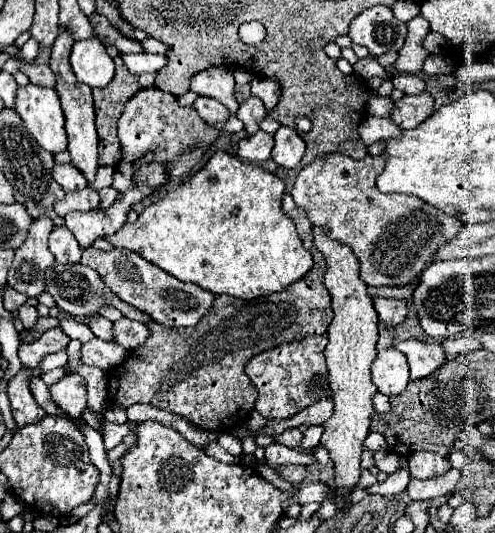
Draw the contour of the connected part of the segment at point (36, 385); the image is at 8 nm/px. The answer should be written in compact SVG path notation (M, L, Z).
M31 375L31 377L29 377L29 389L31 389L35 401L37 401L49 415L61 415L61 417L63 417L63 413L53 405L53 399L51 399L51 395L49 395L49 387L43 383L41 377Z

